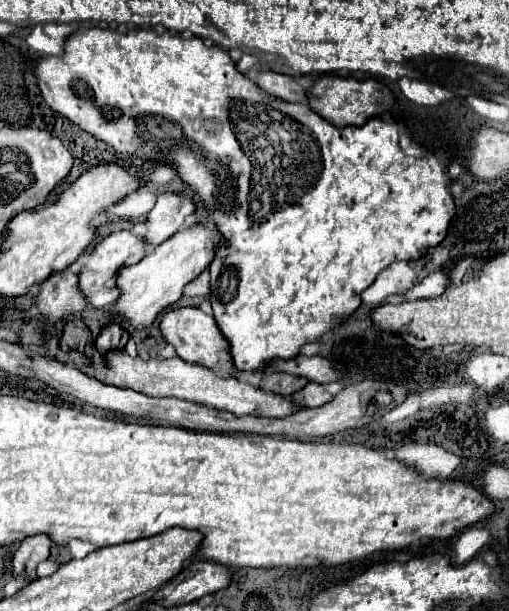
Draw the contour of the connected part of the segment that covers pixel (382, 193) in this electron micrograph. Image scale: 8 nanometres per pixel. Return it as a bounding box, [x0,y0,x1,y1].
[34,23,460,373]

